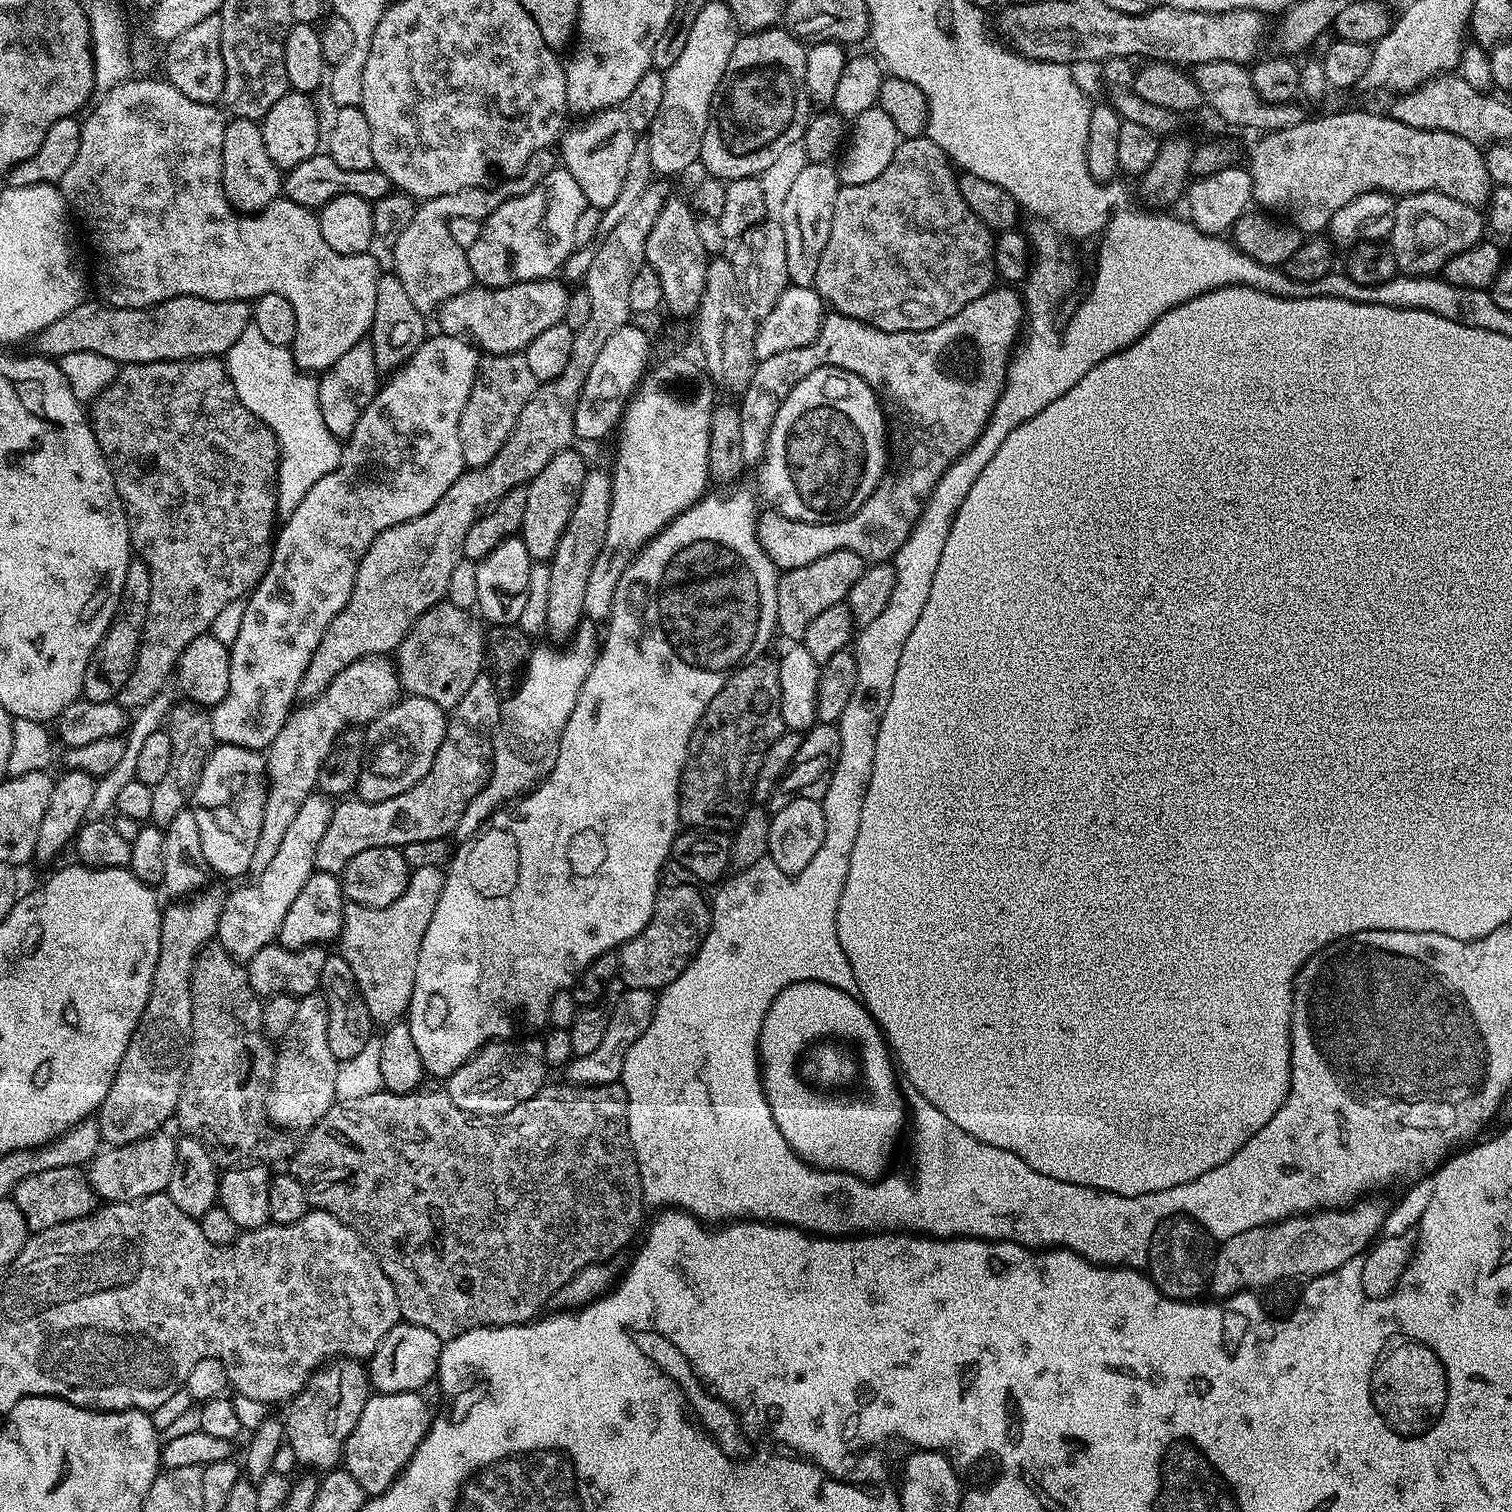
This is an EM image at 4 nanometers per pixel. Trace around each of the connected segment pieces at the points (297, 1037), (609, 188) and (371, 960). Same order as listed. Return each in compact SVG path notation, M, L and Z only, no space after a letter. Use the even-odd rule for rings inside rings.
M323 995L299 997L294 1022L290 1022L290 1030L286 1030L276 1048L276 1069L268 1091L268 1118L281 1130L313 1128L338 1099L338 1062L326 1038L327 1021L328 1007Z
M620 106L606 108L603 112L597 112L580 123L584 124L578 125L577 128L569 127L563 133L558 144L558 156L562 161L562 167L570 174L570 178L574 178L574 182L578 182L588 205L605 209L617 200L618 193L622 191L622 182L626 182L626 165L634 154L638 133L630 130L630 122L626 122L626 114L623 107Z
M422 866L409 878L402 896L390 906L368 908L366 905L345 903L344 921L338 937L339 955L350 962L354 970L354 982L370 1010L373 1025L387 1026L397 1023L407 1013L410 998L414 994L414 970L418 970L418 950L422 950L422 938L434 906L438 906L438 894L442 894L445 869Z

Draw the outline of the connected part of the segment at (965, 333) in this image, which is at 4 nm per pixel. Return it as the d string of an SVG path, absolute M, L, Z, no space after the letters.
M996 286L991 292L974 298L970 306L962 306L954 318L946 318L938 326L921 332L887 332L878 330L860 320L832 310L825 315L818 330L818 338L810 346L798 346L798 350L782 350L771 358L759 361L753 370L753 377L744 392L739 393L738 407L742 422L742 454L745 465L756 466L764 458L764 451L770 438L770 426L774 426L774 414L778 406L794 390L802 378L814 374L819 368L841 368L858 374L880 400L886 421L886 440L890 451L886 456L884 475L876 489L862 502L853 516L836 520L832 524L815 524L791 520L775 510L761 511L756 521L756 533L764 553L775 562L777 569L787 570L798 566L810 566L817 558L826 558L834 550L850 550L865 562L888 562L896 551L910 538L912 528L924 513L924 505L932 497L936 483L942 474L965 450L984 432L998 398L1004 389L1004 377L1008 374L1008 361L1013 359L1018 337L1025 323L1024 301L1021 293L1012 286Z

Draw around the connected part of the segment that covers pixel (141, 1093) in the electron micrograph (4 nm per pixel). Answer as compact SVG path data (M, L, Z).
M209 886L187 898L177 899L172 905L165 907L162 912L160 921L160 945L158 946L158 962L154 966L154 978L152 979L152 989L150 990L150 998L146 1002L146 1010L142 1010L142 1018L138 1022L138 1026L134 1030L134 1034L130 1038L130 1046L126 1046L126 1054L122 1054L122 1062L116 1071L114 1082L110 1086L110 1090L106 1094L106 1098L102 1101L98 1109L98 1123L100 1126L100 1139L105 1145L115 1146L118 1144L133 1144L138 1142L144 1136L151 1136L159 1133L160 1128L167 1120L171 1121L176 1114L178 1106L178 1098L180 1091L184 1085L184 1075L188 1069L188 1061L192 1051L192 971L194 970L194 962L196 955L204 949L204 945L209 943L216 935L216 927L218 926L218 918L222 914L222 906L224 905L225 889Z

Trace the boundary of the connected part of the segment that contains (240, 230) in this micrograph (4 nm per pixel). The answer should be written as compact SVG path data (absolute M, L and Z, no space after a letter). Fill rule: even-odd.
M129 78L121 85L115 86L106 95L99 97L91 105L92 113L83 117L80 129L82 130L82 142L78 146L78 155L74 157L74 163L70 170L60 179L60 195L65 204L78 219L84 223L88 236L92 239L92 252L96 255L96 288L99 299L112 308L150 308L153 304L161 304L175 296L201 296L204 300L247 300L254 302L260 296L266 294L282 294L290 306L294 306L294 322L296 333L292 339L290 349L296 359L297 368L309 374L322 374L350 346L354 346L359 340L365 339L372 331L372 319L374 318L374 298L378 294L378 278L382 274L382 268L378 261L372 257L371 251L362 254L338 254L322 238L320 229L320 217L311 208L304 208L298 202L287 198L278 198L270 202L270 206L263 208L255 214L241 214L232 207L226 198L222 182L222 134L226 123L226 116L216 104L203 104L194 102L182 94L167 79L159 78Z

